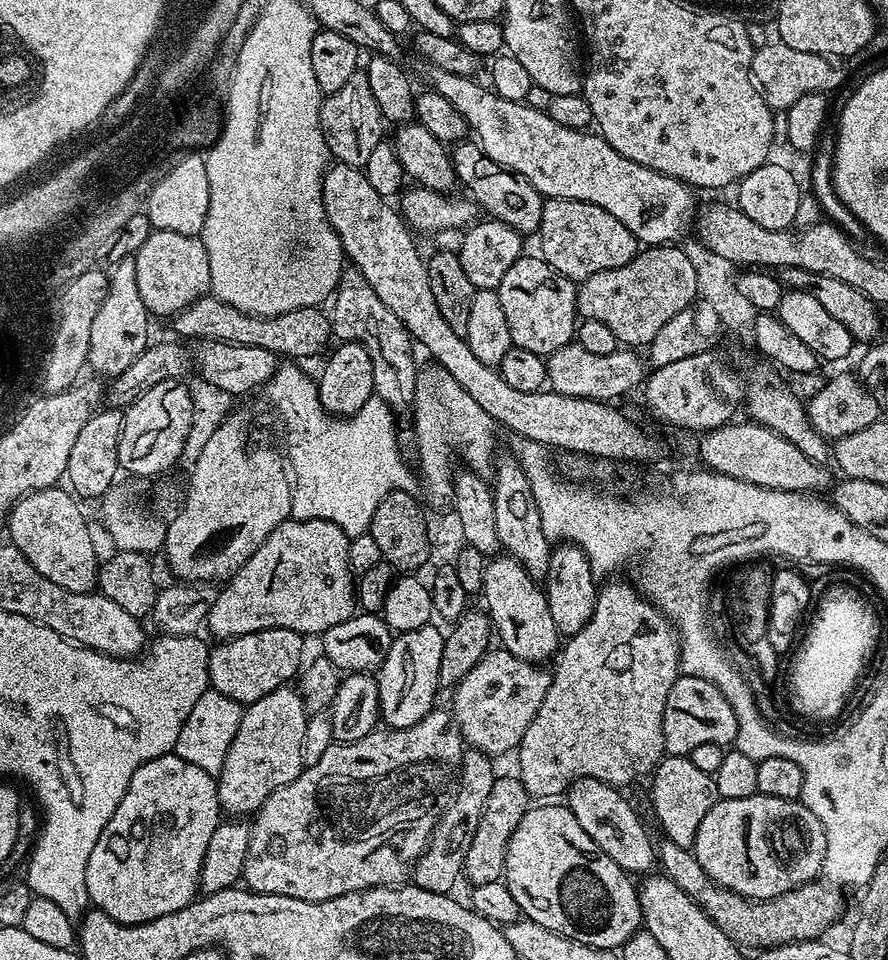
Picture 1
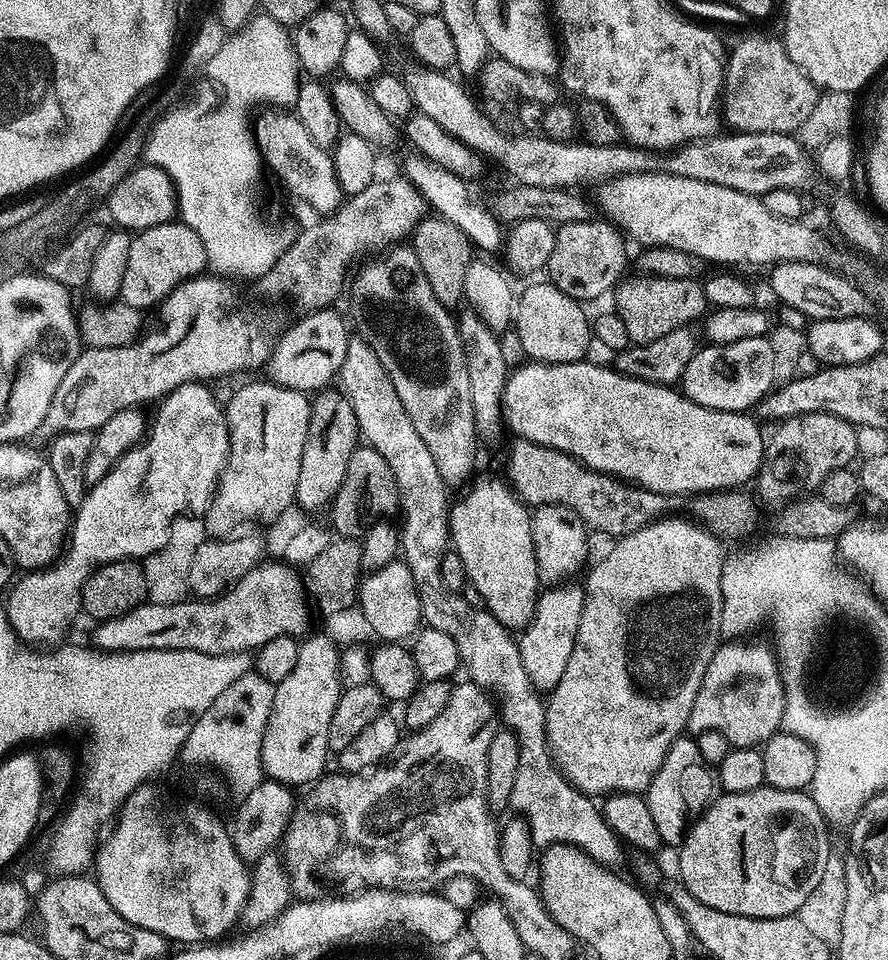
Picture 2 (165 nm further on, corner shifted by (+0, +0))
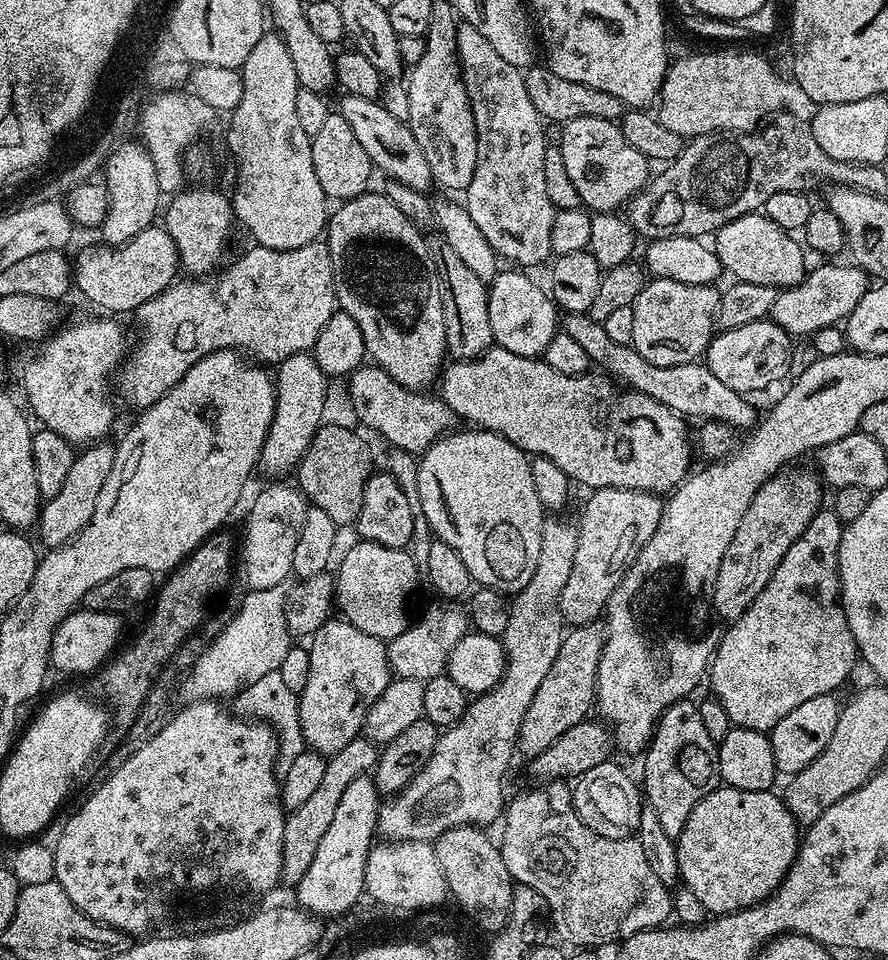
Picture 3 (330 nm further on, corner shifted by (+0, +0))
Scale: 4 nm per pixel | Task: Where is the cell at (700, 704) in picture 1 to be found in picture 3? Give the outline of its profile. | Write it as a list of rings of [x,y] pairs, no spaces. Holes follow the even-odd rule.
[[[821,510],[810,522],[810,526],[806,526],[806,530],[802,530],[802,534],[794,542],[794,546],[790,546],[790,550],[786,550],[782,562],[778,562],[774,574],[770,574],[770,582],[766,582],[762,594],[758,594],[758,598],[754,598],[754,602],[750,602],[746,614],[742,614],[742,618],[731,621],[727,625],[728,633],[725,636],[723,633],[719,637],[716,646],[716,655],[712,657],[710,665],[710,680],[712,676],[711,695],[720,703],[722,710],[726,710],[726,714],[732,719],[735,727],[749,728],[755,732],[763,732],[765,734],[771,733],[772,728],[778,726],[778,722],[782,722],[782,718],[786,718],[786,714],[790,714],[790,710],[798,710],[798,706],[802,706],[802,702],[810,702],[810,698],[818,698],[819,696],[827,696],[835,693],[837,691],[835,688],[840,688],[847,682],[848,675],[852,672],[852,667],[858,664],[854,634],[850,634],[850,626],[846,622],[846,614],[840,605],[838,546],[842,542],[843,533],[844,525],[841,524],[835,512]]]

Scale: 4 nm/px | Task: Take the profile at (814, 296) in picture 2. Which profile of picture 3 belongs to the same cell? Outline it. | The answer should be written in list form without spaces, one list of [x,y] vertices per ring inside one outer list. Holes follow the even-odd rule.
[[[751,212],[719,228],[714,234],[714,247],[720,259],[720,267],[727,275],[729,272],[736,280],[783,290],[798,286],[806,275],[805,249],[798,240],[796,245],[796,240],[793,233],[782,231],[778,225],[770,222],[768,216]]]

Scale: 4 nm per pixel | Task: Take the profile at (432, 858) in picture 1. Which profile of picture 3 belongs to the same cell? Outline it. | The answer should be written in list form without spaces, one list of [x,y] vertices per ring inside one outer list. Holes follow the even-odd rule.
[[[599,623],[582,624],[573,627],[565,635],[562,646],[558,650],[558,658],[554,658],[554,666],[542,678],[542,686],[538,686],[538,694],[534,694],[534,702],[530,702],[530,710],[526,710],[526,718],[522,718],[522,726],[516,735],[516,752],[531,758],[542,754],[570,726],[585,723],[584,716],[594,708],[596,696],[596,675],[598,662],[604,649],[604,634]]]

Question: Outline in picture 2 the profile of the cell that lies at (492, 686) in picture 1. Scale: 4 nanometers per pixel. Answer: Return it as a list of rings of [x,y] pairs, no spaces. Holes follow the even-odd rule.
[[[565,582],[549,587],[541,591],[540,597],[536,599],[536,611],[538,613],[538,625],[540,632],[524,630],[519,633],[518,643],[520,645],[520,657],[522,666],[526,668],[526,674],[537,693],[548,694],[552,689],[562,682],[562,674],[566,670],[566,662],[570,662],[570,653],[574,651],[574,642],[578,634],[578,622],[582,618],[582,606],[584,605],[584,589],[579,583]]]

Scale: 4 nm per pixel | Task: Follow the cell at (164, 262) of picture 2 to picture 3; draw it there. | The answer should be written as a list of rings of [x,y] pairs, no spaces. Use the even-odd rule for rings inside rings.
[[[153,226],[142,230],[130,242],[116,247],[99,246],[100,248],[84,248],[74,256],[74,288],[77,288],[86,299],[92,304],[97,304],[100,308],[105,308],[105,313],[120,314],[116,312],[135,313],[137,308],[141,308],[150,298],[162,294],[177,279],[181,271],[180,255],[174,246],[174,238],[170,238],[167,228],[163,226]]]

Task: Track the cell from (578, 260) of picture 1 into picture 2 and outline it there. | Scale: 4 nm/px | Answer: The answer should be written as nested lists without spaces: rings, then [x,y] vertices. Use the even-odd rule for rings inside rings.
[[[599,219],[559,225],[547,262],[546,274],[550,283],[562,290],[562,294],[581,302],[596,300],[603,292],[611,293],[625,275],[624,263],[628,260],[625,237],[616,224]]]

